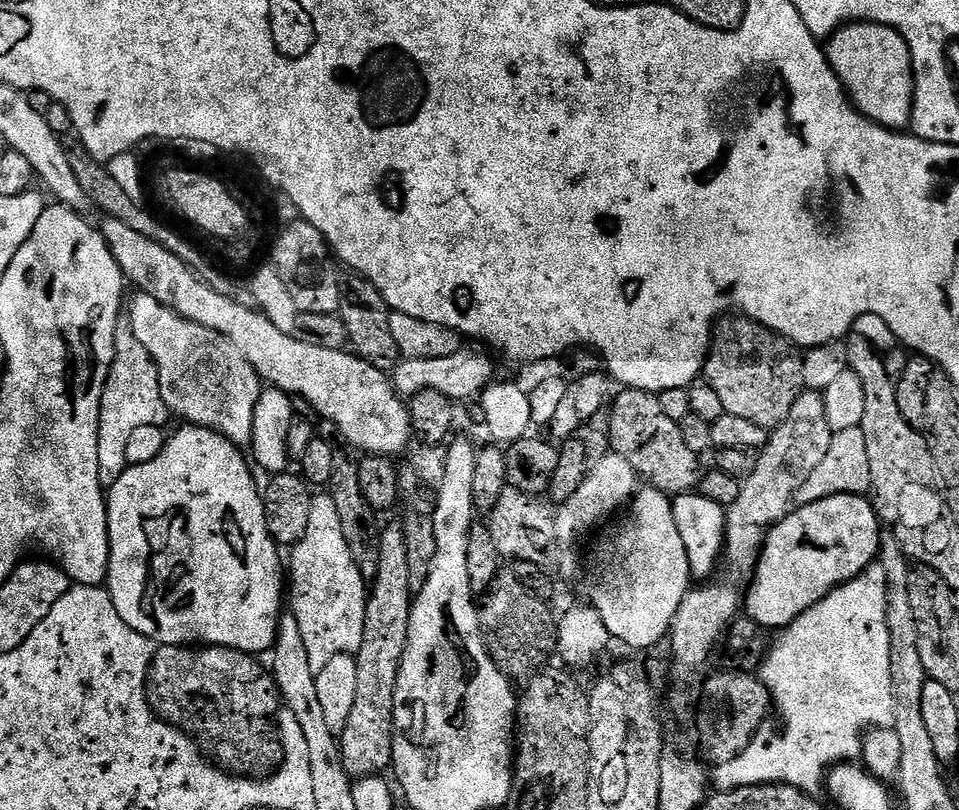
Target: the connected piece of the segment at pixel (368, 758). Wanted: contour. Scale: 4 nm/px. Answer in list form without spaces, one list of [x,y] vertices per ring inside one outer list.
[[[386,527],[379,533],[381,560],[370,588],[366,606],[366,622],[362,646],[355,653],[358,666],[358,694],[354,694],[354,710],[350,722],[339,733],[340,753],[349,777],[363,778],[387,773],[392,767],[392,711],[398,670],[408,641],[408,623],[414,593],[408,587],[406,546],[403,527]]]

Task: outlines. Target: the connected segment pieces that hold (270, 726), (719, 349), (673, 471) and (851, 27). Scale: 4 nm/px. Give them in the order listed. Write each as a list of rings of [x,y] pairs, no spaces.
[[[160,646],[155,649],[152,665],[148,667],[146,685],[148,704],[163,723],[187,732],[225,772],[249,778],[263,777],[277,767],[274,721],[282,707],[275,678],[265,665],[263,668],[256,660],[259,659],[255,655],[233,648]]]
[[[740,314],[731,324],[721,319],[713,331],[708,358],[704,362],[703,379],[714,386],[722,406],[729,416],[747,418],[763,428],[774,430],[790,414],[794,402],[805,391],[801,349],[774,330],[762,326],[757,320],[749,320]]]
[[[624,388],[611,401],[608,416],[608,438],[611,451],[617,452],[630,466],[634,466],[637,477],[644,476],[651,487],[675,498],[691,493],[702,477],[701,457],[686,446],[682,430],[677,421],[662,411],[662,402],[655,392],[644,392],[640,388]]]
[[[850,22],[829,37],[826,55],[852,105],[866,119],[893,130],[904,130],[911,125],[916,84],[909,48],[897,31],[884,24]]]

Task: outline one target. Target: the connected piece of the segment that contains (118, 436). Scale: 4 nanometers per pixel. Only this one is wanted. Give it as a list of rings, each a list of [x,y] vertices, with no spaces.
[[[127,323],[116,326],[116,353],[106,386],[102,394],[100,421],[98,422],[98,478],[100,483],[111,486],[130,465],[126,462],[126,446],[138,426],[165,423],[170,413],[162,398],[156,363],[146,354],[146,348],[134,338]]]

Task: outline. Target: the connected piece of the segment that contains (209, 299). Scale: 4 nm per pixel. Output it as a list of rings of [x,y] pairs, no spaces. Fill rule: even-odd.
[[[108,218],[104,222],[104,237],[129,285],[137,284],[143,295],[153,296],[178,315],[225,336],[242,350],[246,362],[254,366],[265,385],[281,388],[292,396],[303,395],[313,404],[316,413],[342,430],[353,449],[361,448],[364,454],[392,458],[413,439],[408,404],[393,388],[391,379],[370,366],[370,362],[351,350],[321,350],[318,346],[298,342],[292,332],[278,330],[263,311],[247,308],[218,294],[158,242],[130,230],[118,220]]]

